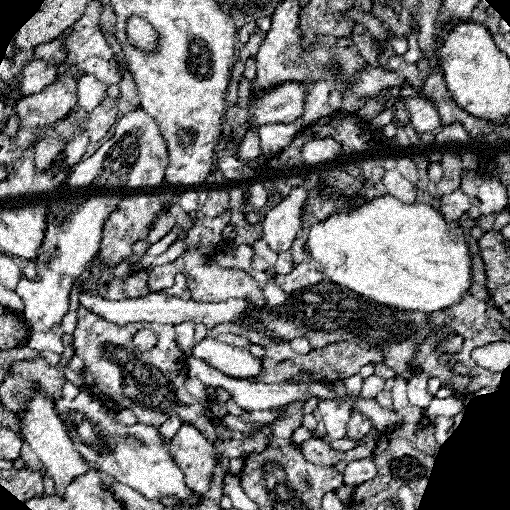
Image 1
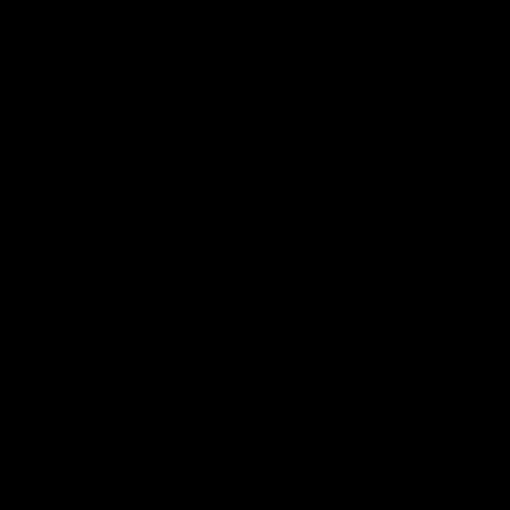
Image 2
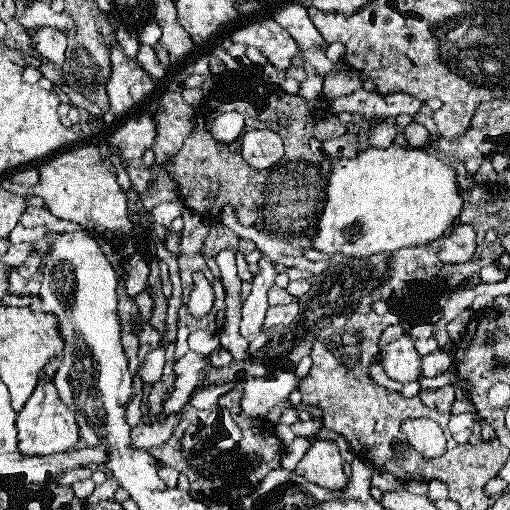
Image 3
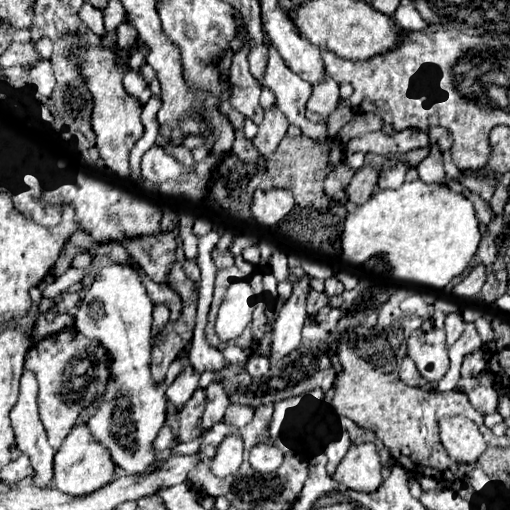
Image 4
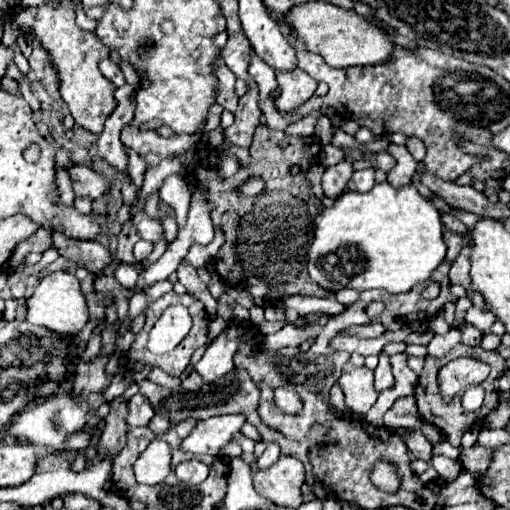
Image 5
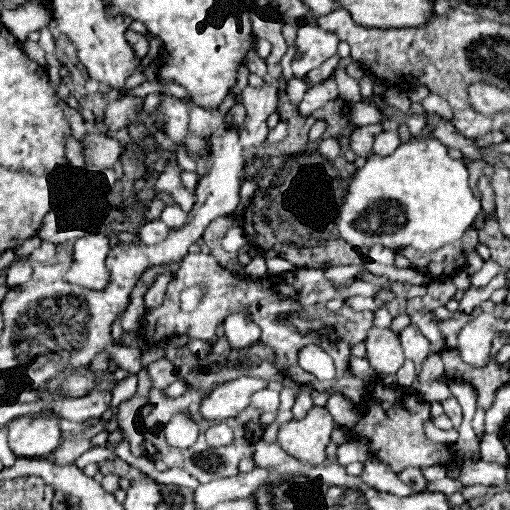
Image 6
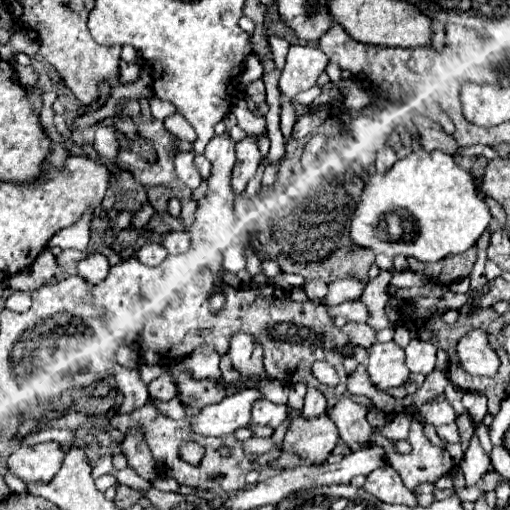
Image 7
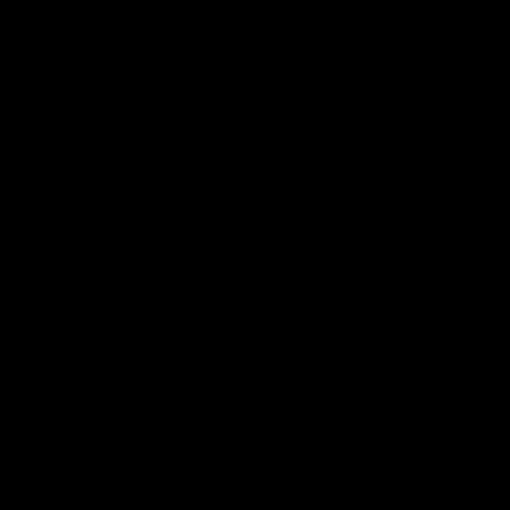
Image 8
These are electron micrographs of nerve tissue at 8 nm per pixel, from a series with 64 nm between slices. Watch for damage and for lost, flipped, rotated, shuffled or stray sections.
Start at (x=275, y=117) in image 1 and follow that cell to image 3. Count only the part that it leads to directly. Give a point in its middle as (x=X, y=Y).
(x=131, y=137)

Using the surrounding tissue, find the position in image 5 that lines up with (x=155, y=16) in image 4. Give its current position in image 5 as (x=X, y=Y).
(x=137, y=4)

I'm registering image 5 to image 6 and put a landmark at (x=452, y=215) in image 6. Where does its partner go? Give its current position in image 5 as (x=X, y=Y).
(x=424, y=257)

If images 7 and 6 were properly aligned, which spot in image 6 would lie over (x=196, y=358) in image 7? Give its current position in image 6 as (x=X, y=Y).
(x=189, y=343)

